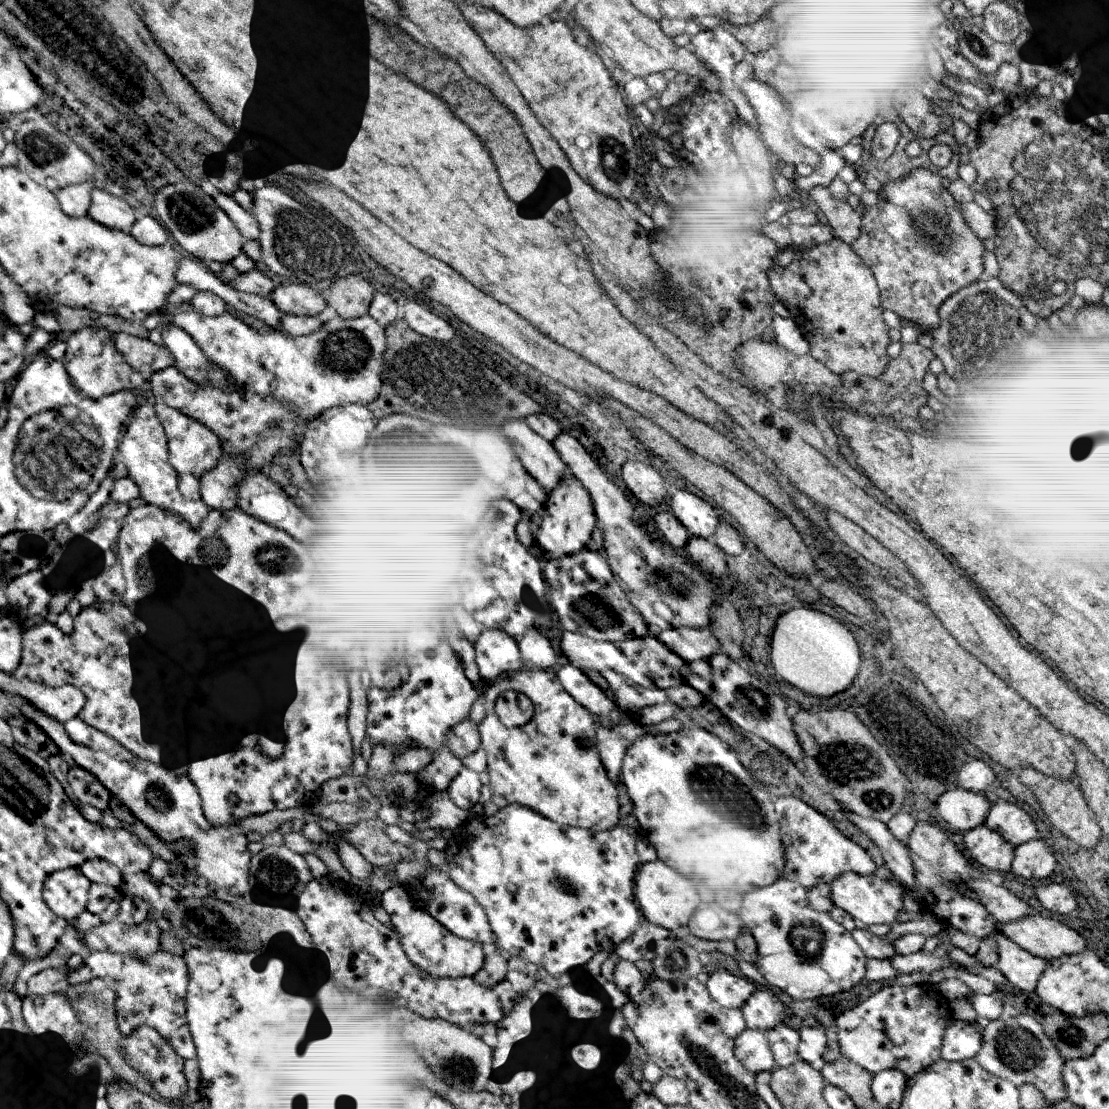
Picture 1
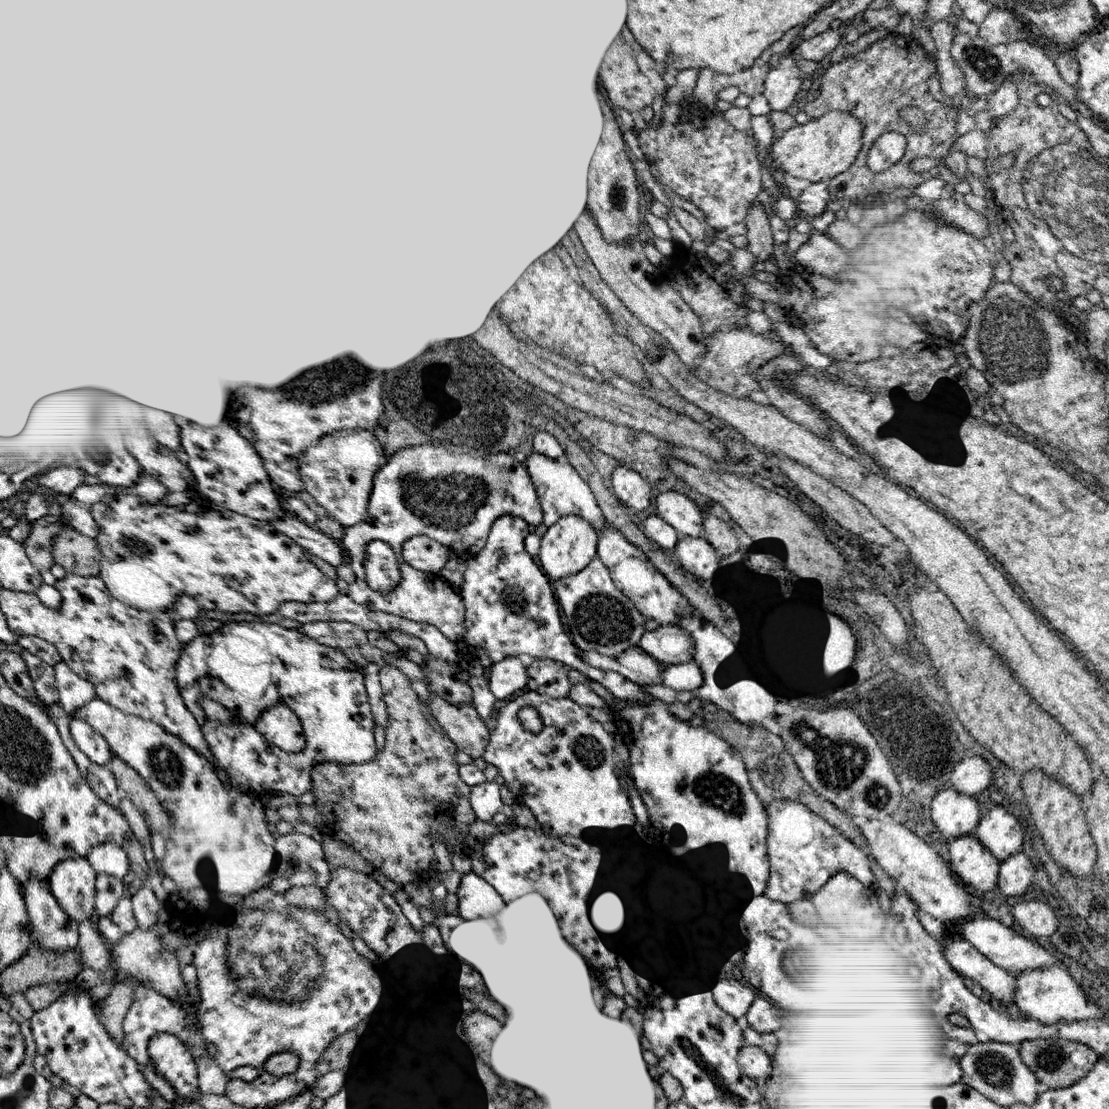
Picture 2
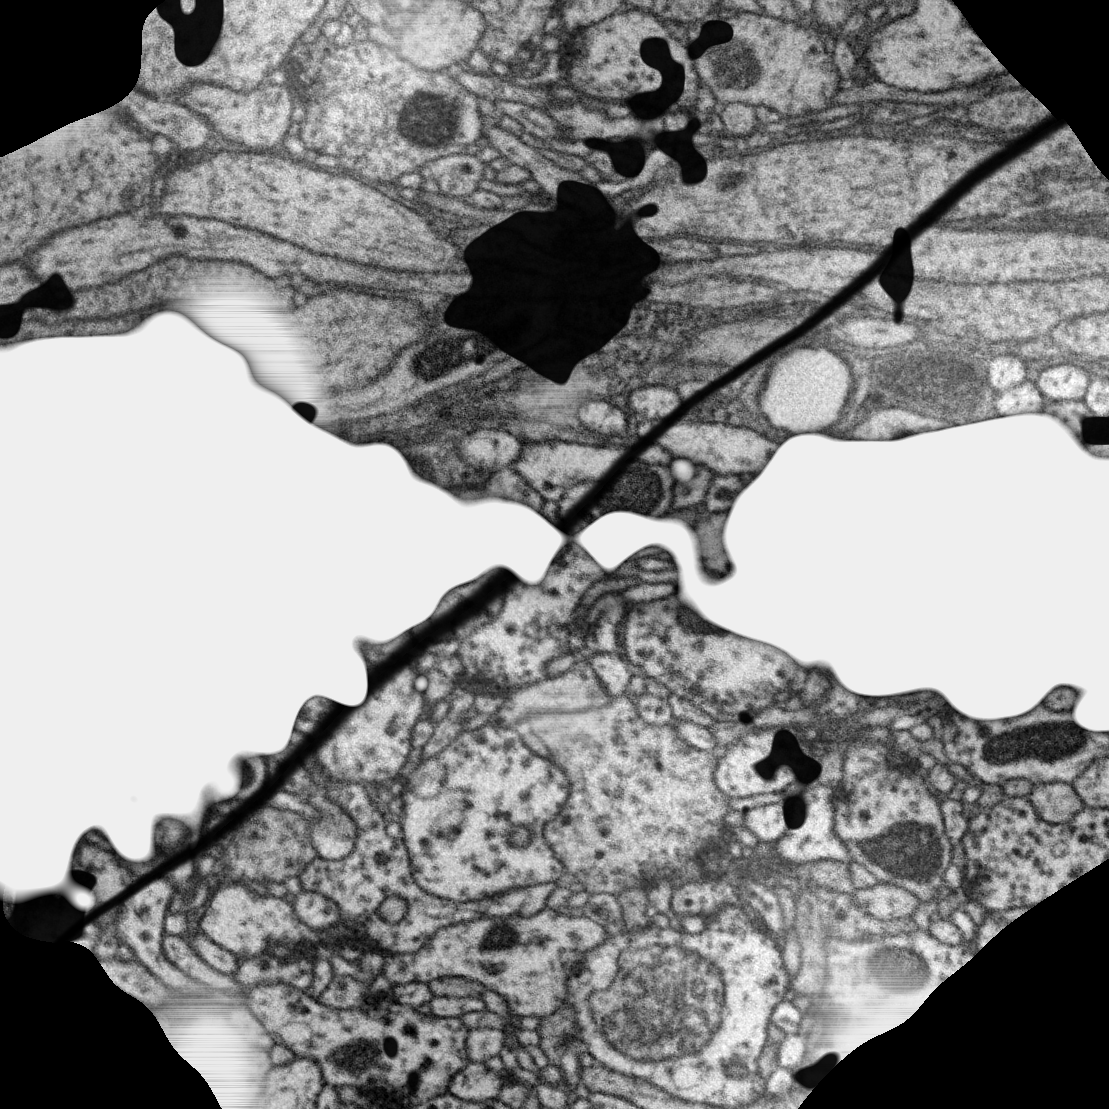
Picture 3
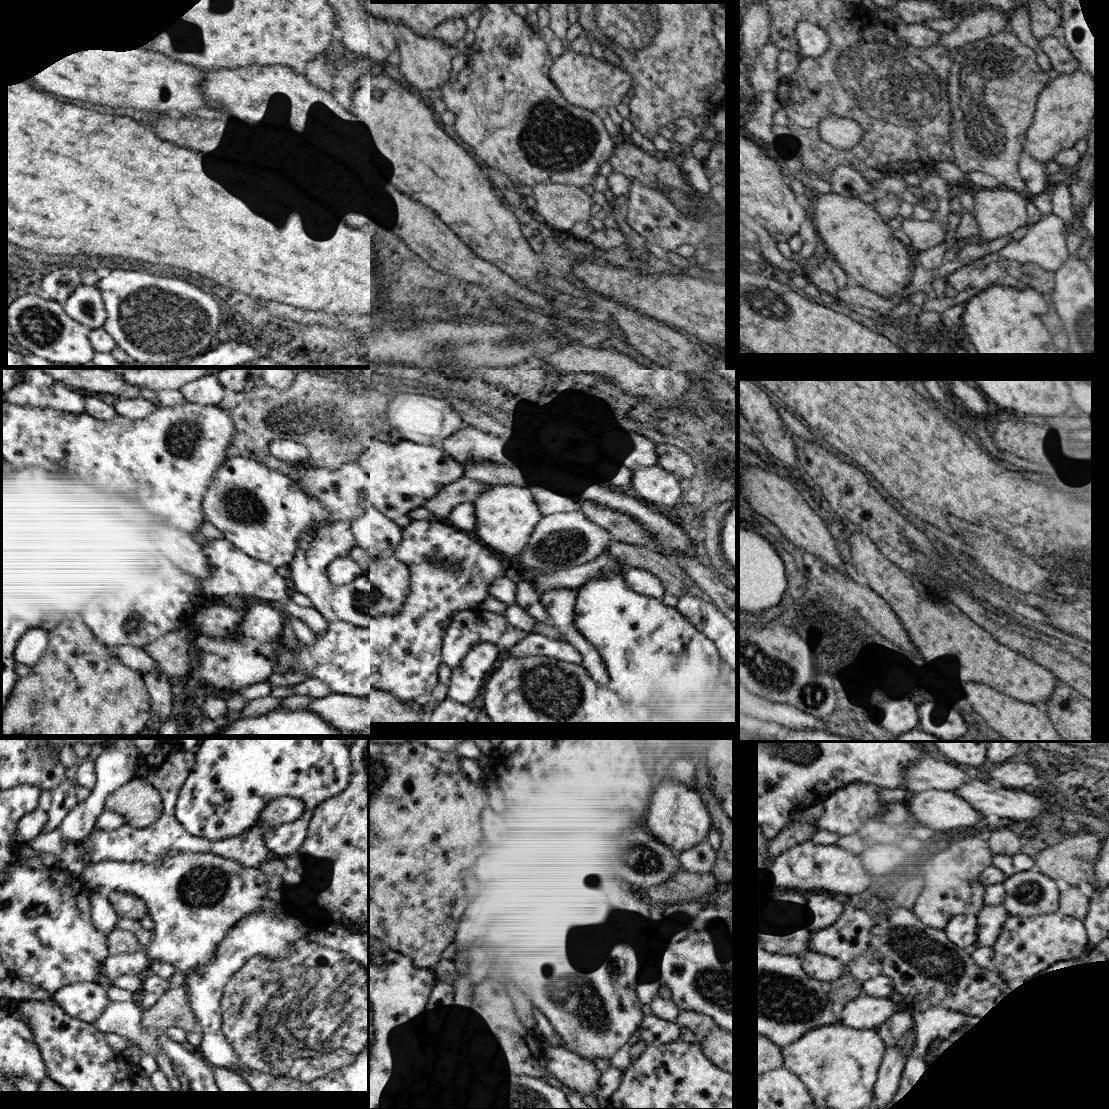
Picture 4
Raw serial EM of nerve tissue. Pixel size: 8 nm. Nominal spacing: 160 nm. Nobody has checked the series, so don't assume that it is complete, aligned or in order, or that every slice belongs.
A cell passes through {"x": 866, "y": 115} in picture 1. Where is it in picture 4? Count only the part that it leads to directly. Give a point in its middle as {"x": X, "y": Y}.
{"x": 591, "y": 83}

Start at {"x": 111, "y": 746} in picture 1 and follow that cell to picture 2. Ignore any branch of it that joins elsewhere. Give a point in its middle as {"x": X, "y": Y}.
{"x": 73, "y": 691}

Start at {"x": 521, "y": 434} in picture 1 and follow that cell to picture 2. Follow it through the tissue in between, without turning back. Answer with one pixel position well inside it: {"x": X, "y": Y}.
{"x": 561, "y": 490}

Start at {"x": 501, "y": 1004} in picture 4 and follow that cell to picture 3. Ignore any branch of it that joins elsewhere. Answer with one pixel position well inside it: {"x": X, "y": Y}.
{"x": 821, "y": 911}

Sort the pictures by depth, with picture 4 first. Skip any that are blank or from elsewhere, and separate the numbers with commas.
4, 3, 2, 1

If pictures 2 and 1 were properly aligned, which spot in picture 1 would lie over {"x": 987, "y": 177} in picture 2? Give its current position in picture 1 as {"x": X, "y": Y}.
{"x": 982, "y": 177}

